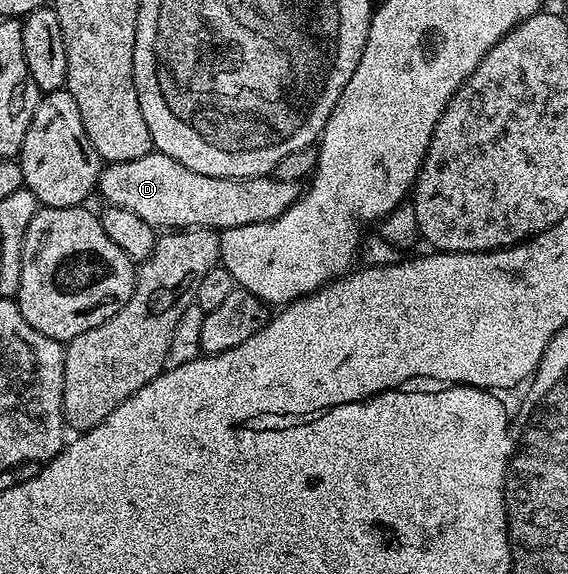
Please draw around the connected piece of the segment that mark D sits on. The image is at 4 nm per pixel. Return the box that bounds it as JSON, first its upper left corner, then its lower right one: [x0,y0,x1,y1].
[99,151,302,231]

